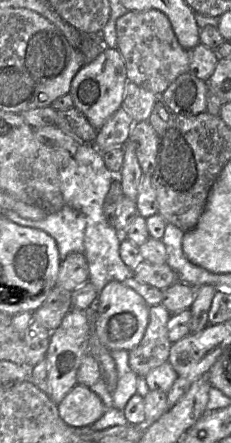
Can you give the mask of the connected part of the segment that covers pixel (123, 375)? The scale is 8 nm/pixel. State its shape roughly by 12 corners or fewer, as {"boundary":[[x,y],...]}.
{"boundary":[[110,351],[117,371],[112,407],[123,411],[138,391],[129,352]]}

